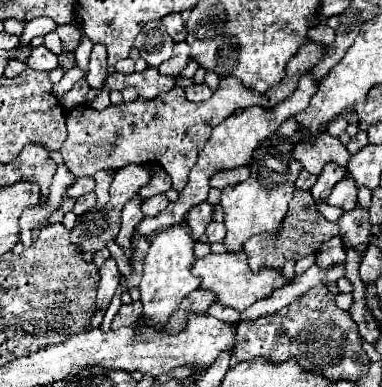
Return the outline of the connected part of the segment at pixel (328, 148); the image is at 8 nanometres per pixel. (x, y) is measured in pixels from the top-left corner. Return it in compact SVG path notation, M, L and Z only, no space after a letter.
M319 132L315 142L301 140L295 150L293 156L303 164L303 168L311 174L321 174L323 166L327 162L339 162L339 164L347 164L351 154L347 152L345 146L341 146L341 142L331 136L329 132Z

